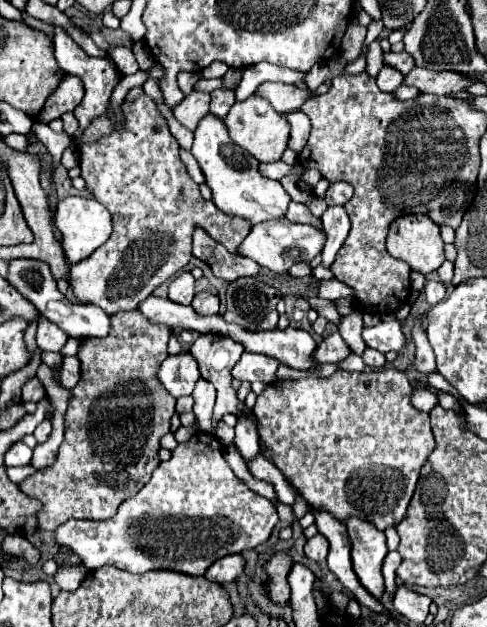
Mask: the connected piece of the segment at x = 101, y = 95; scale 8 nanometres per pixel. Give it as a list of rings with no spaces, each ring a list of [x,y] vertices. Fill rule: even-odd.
[[[55,28],[53,44],[55,44],[55,60],[57,60],[59,68],[61,68],[65,74],[77,76],[77,78],[83,82],[83,88],[85,88],[83,102],[75,108],[75,116],[77,116],[77,120],[79,120],[79,128],[77,128],[77,132],[75,132],[73,136],[75,136],[75,138],[81,138],[81,134],[85,132],[85,128],[87,128],[95,118],[107,114],[107,106],[109,106],[113,88],[121,82],[121,74],[115,70],[115,64],[113,64],[111,60],[87,56],[87,54],[69,38],[69,34],[67,34],[63,28]]]

